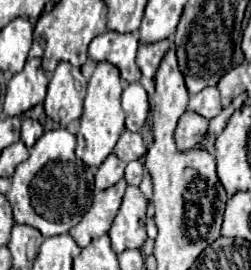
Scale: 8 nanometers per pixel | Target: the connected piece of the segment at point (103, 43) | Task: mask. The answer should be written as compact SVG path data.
M106 31L90 43L88 57L94 63L108 61L116 65L120 71L120 77L126 83L138 83L142 73L140 73L140 67L136 65L136 47L138 47L138 39L134 35Z

